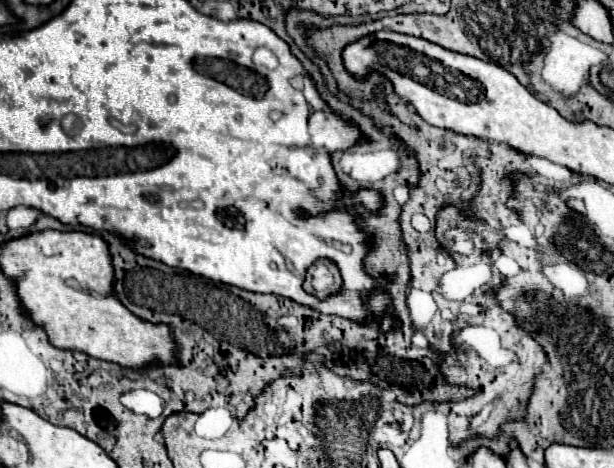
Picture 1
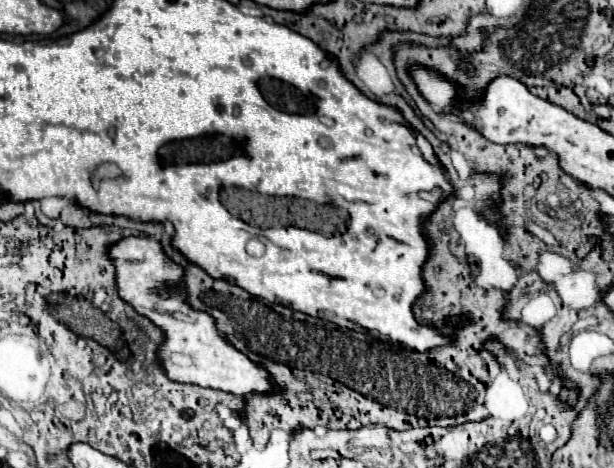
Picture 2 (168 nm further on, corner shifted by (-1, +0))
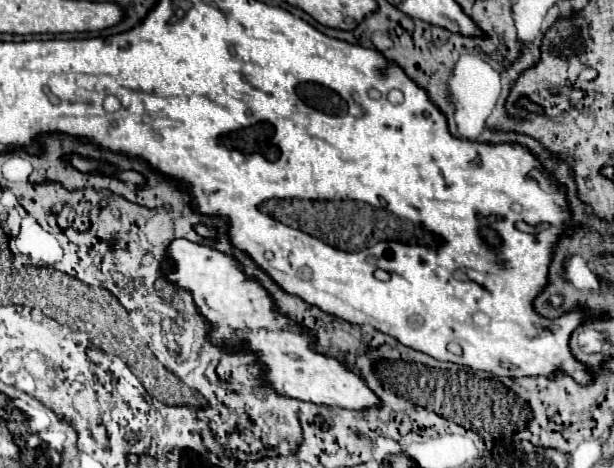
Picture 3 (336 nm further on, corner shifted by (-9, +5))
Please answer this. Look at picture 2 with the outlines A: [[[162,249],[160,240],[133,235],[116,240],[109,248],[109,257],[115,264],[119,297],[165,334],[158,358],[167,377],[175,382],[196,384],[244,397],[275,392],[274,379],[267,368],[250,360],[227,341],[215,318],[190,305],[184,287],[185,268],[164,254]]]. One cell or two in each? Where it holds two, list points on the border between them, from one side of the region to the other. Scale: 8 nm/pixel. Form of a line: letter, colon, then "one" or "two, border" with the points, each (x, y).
A: one

